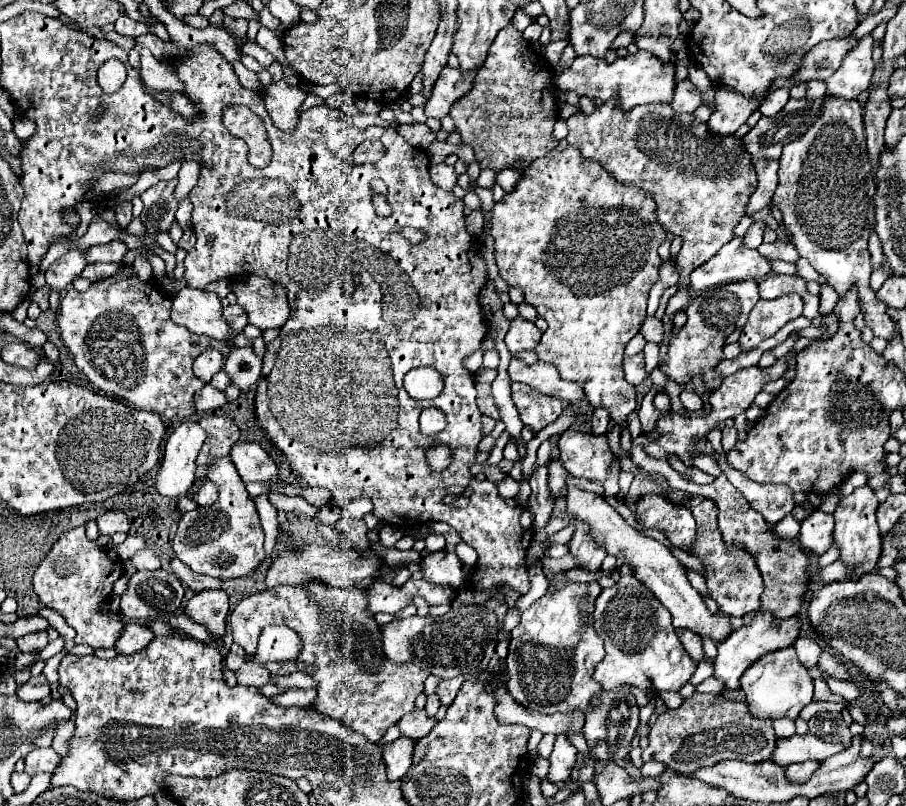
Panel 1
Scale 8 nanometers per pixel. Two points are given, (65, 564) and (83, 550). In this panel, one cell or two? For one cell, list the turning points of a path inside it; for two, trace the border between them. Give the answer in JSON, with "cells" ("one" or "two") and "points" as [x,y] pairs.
{"cells":"one","points":[[78,563]]}

